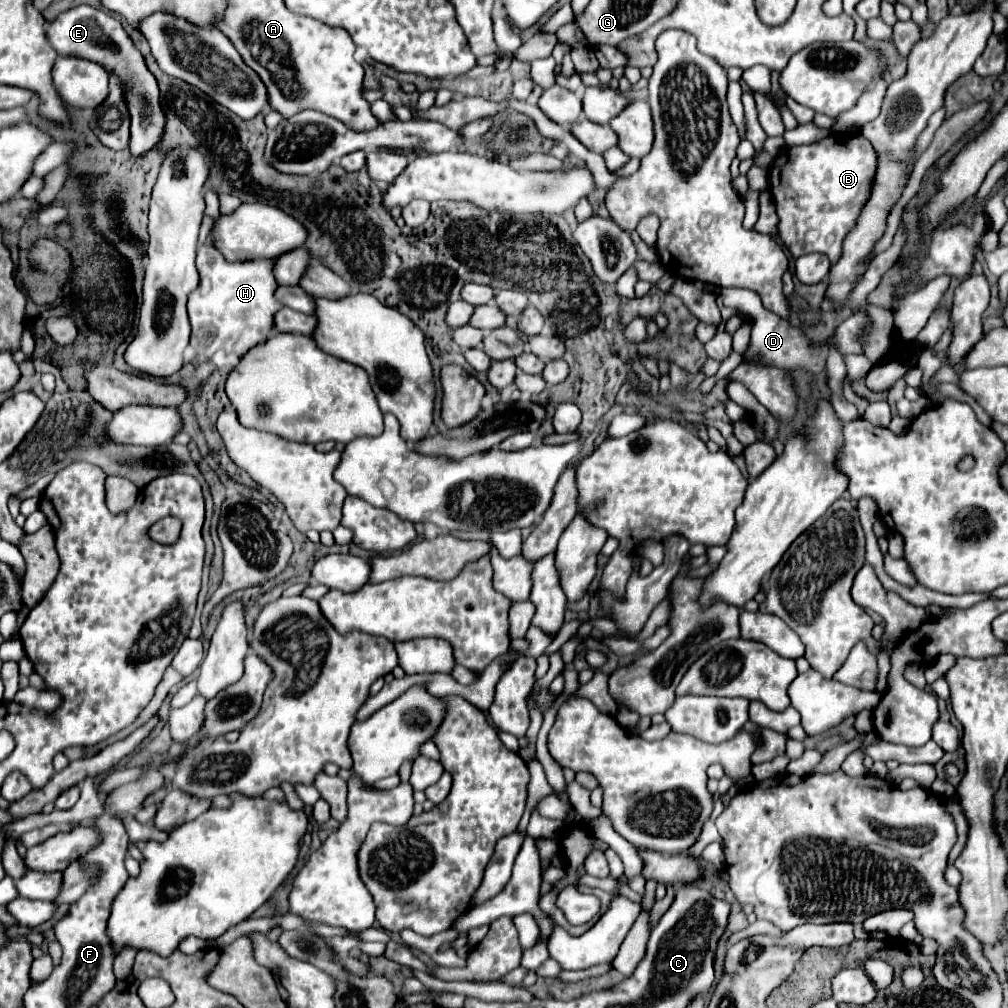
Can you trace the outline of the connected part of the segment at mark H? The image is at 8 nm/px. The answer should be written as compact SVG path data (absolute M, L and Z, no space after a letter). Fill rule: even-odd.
M208 236L206 242L198 248L198 258L196 258L196 266L200 272L200 282L198 288L190 294L188 298L188 316L190 316L190 324L192 324L192 338L190 338L190 346L196 350L196 356L200 360L208 360L214 356L214 352L224 350L226 354L236 354L238 358L242 358L250 348L264 344L270 336L276 334L274 330L274 314L284 306L282 302L278 302L274 298L278 282L274 278L274 260L248 260L248 262L228 262L218 248L214 246L214 238Z

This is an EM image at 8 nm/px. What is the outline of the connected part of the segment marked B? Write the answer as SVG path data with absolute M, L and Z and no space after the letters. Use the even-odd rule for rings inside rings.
M859 133L828 136L810 146L792 146L774 162L770 192L780 216L780 238L794 258L810 252L826 254L832 264L840 258L842 238L854 226L858 210L862 210L870 196L874 164L874 148ZM861 140L868 146L861 146Z

